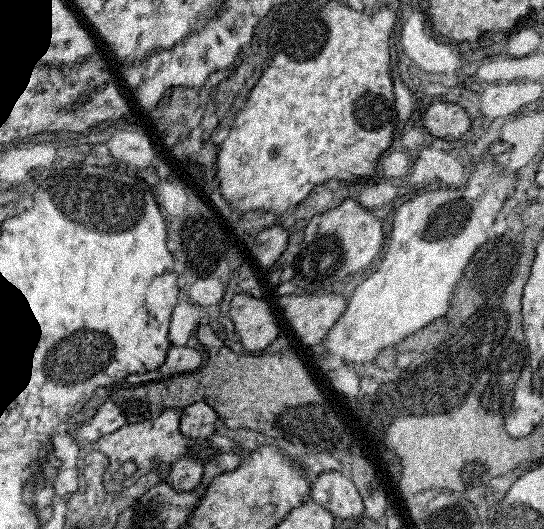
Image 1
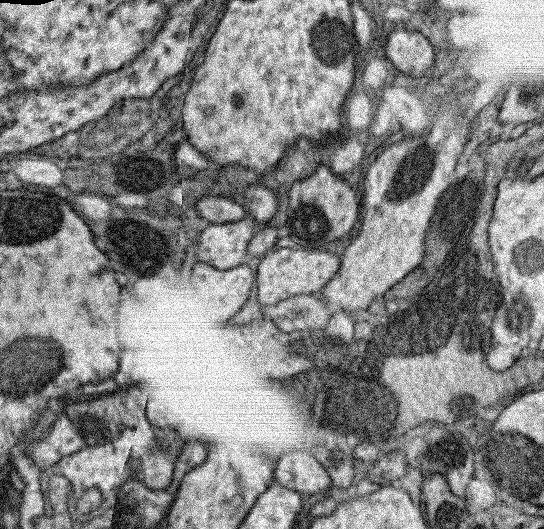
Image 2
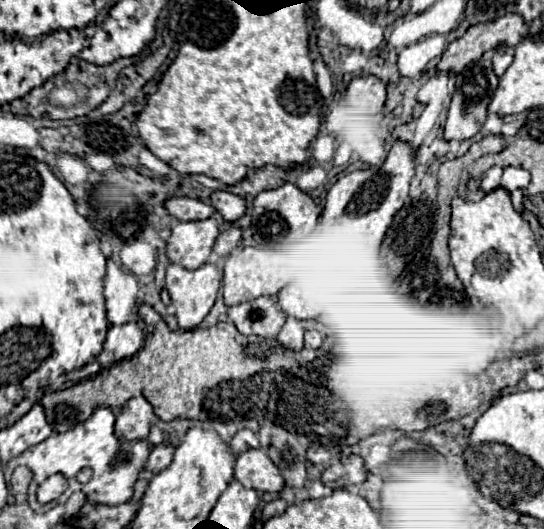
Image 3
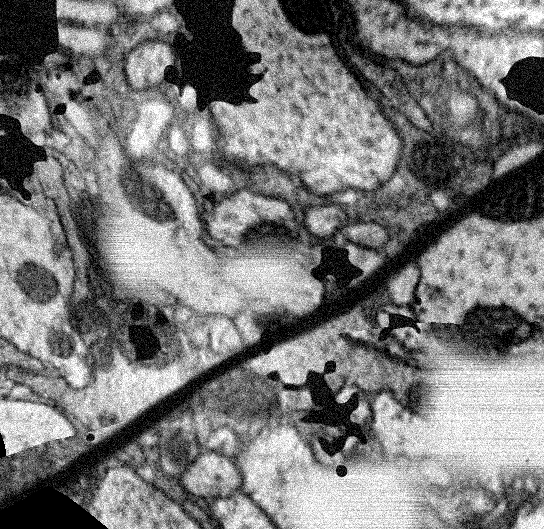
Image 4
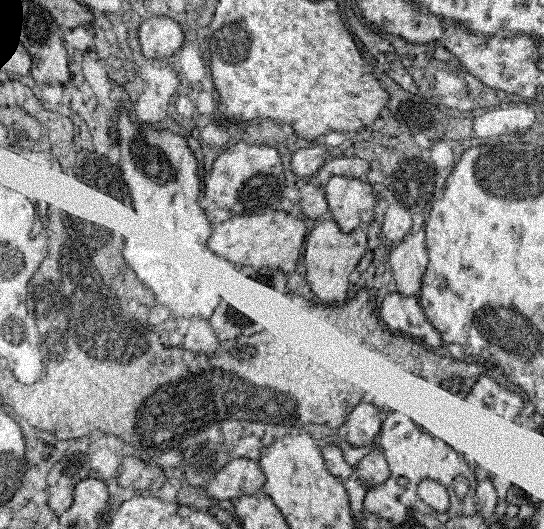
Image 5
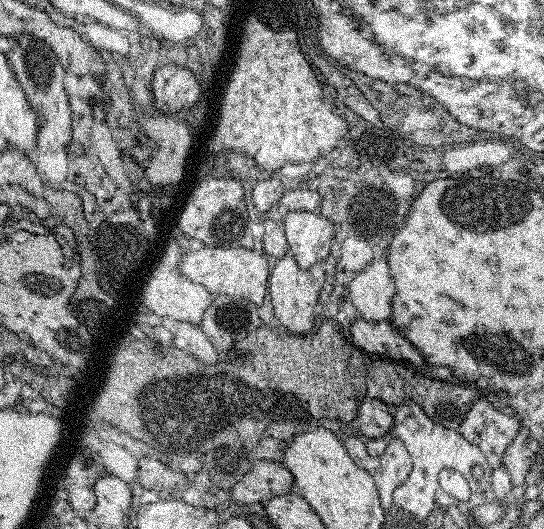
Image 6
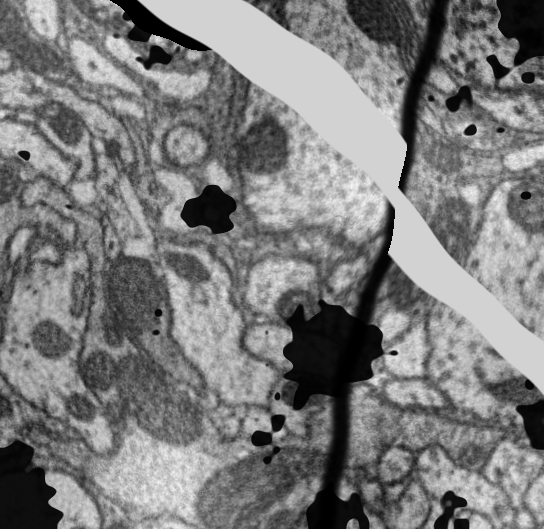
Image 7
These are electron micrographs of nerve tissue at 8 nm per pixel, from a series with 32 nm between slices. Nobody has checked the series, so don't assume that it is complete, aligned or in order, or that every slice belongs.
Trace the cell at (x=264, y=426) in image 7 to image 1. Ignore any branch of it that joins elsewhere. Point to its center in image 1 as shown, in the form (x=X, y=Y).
(x=344, y=379)

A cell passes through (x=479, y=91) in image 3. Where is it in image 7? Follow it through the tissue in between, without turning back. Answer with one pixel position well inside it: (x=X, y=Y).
(x=63, y=130)

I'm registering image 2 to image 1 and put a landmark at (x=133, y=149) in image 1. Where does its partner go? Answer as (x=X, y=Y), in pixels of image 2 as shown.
(x=41, y=173)

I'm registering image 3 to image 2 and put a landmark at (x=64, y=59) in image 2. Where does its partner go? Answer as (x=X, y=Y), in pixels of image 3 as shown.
(x=15, y=3)

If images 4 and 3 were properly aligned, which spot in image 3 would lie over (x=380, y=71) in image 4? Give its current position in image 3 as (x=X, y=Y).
(x=138, y=69)

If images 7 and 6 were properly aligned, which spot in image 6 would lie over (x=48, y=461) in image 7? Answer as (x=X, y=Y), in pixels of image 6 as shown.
(x=33, y=404)

